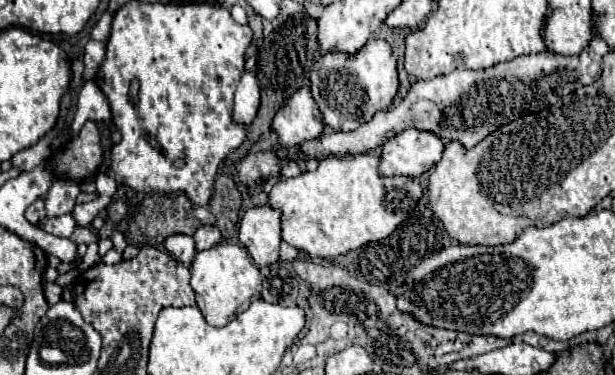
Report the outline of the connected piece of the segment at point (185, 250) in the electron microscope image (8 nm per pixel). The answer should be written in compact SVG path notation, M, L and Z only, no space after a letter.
M173 234L165 240L165 248L177 258L181 260L185 266L189 266L195 258L195 240L193 236L185 236L185 234Z

